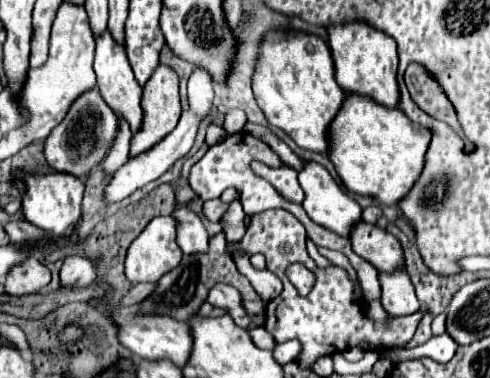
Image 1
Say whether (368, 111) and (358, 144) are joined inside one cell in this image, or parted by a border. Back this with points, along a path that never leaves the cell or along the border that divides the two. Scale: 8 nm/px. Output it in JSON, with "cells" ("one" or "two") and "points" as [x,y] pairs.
{"cells":"one","points":[[362,120],[353,135]]}

